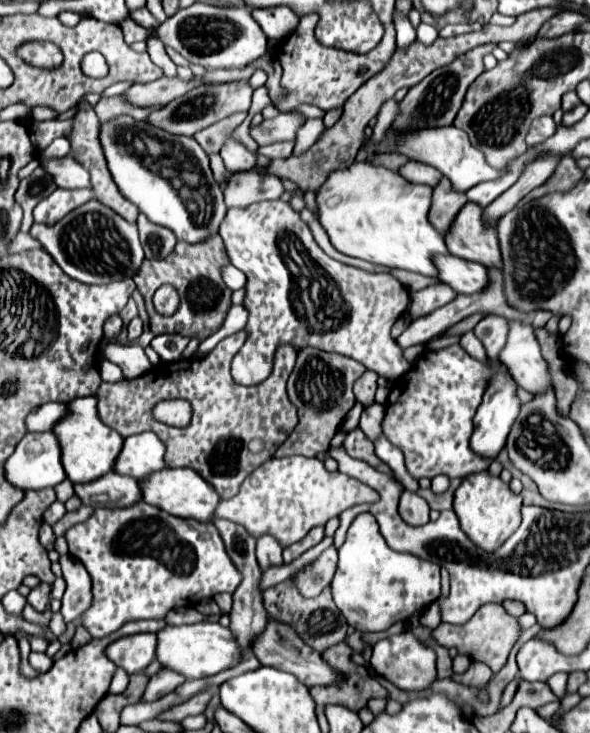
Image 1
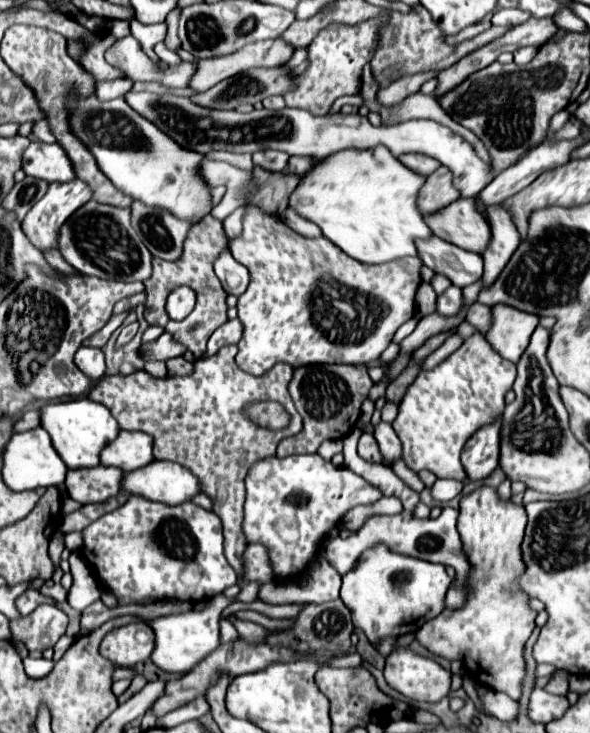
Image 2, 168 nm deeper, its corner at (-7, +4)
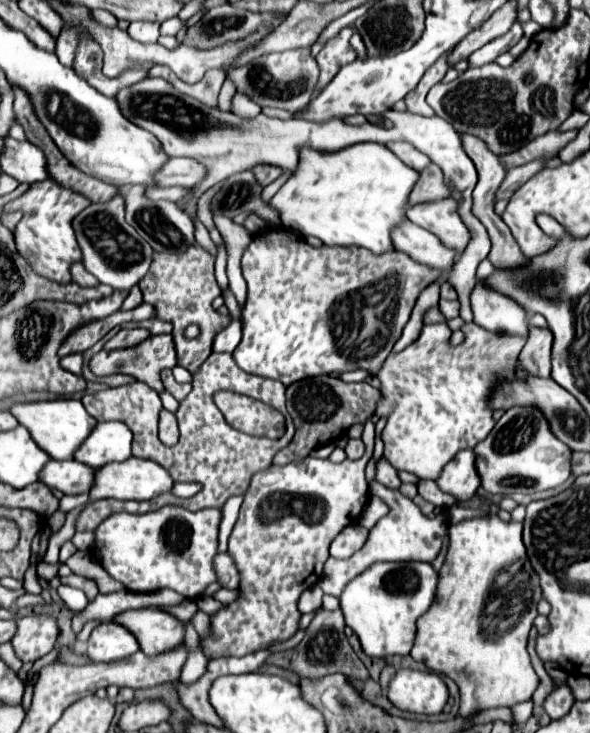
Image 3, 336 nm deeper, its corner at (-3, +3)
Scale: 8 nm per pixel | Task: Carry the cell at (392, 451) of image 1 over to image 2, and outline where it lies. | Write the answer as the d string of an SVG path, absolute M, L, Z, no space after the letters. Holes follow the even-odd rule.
M398 459L398 461L394 461L392 463L392 471L408 485L408 487L412 487L414 491L422 491L424 489L424 483L422 483L422 479L418 477L418 473L416 471L412 471L406 463L404 463L404 459Z

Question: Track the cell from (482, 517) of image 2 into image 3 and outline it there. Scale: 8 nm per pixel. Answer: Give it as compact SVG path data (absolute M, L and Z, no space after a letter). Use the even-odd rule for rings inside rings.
M498 516L472 518L450 526L450 542L446 560L438 572L436 600L432 608L416 622L418 632L410 656L416 662L424 662L436 674L452 678L460 688L460 716L470 716L476 710L500 708L526 702L532 698L538 676L530 664L530 654L526 650L528 634L534 618L538 616L536 604L542 598L540 580L534 572L524 542L520 522L502 522ZM500 574L500 588L494 588L494 580Z

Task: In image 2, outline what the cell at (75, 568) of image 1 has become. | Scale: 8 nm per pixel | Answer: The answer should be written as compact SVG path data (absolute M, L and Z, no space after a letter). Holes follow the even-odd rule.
M72 551L72 555L70 555L70 571L74 577L74 585L68 591L68 603L74 609L84 611L88 605L98 601L102 595L102 591L98 587L98 579L96 579L90 563L78 551Z

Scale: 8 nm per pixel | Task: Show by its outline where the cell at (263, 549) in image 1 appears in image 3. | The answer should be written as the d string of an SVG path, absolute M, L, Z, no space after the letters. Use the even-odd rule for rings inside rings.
M226 552L214 556L214 570L218 574L218 584L222 588L234 590L234 586L238 586L238 570Z

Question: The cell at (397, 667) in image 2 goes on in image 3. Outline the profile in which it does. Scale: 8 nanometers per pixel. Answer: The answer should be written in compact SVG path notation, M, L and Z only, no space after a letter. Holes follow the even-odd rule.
M398 670L388 686L388 700L412 714L440 714L448 702L446 684L430 672Z

